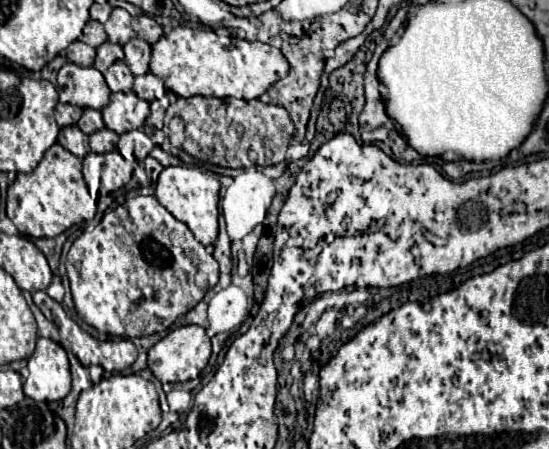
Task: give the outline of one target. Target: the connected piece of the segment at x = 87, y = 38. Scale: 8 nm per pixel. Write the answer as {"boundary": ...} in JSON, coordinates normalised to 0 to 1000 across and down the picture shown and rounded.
{"boundary":[[[162,47],[162,51],[155,56],[155,65],[151,65],[148,91],[177,109],[184,96],[191,96],[191,91],[195,91],[195,78],[191,78],[188,56],[184,56],[180,47]]]}

